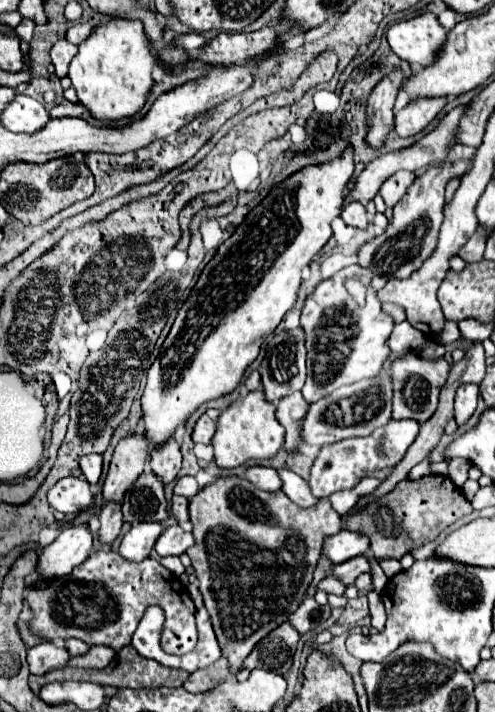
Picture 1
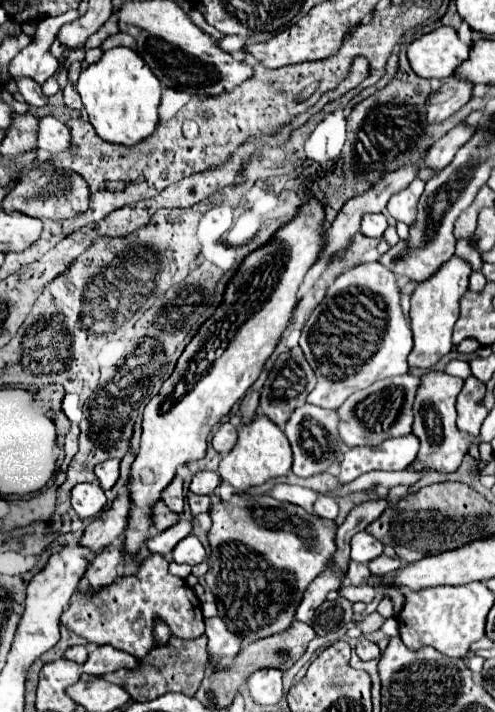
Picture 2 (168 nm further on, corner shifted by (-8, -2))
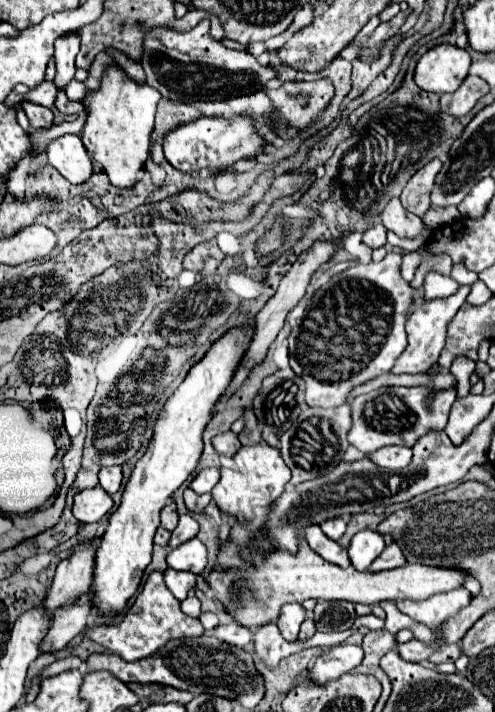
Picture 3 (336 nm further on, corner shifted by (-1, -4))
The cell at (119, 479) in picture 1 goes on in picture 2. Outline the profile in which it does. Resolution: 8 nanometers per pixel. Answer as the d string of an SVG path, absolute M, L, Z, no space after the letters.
M125 490L125 494L121 494L113 500L111 508L107 508L99 518L95 518L87 526L87 530L79 542L83 546L89 546L93 552L99 552L99 548L105 548L107 544L115 542L127 528L131 504L133 504L131 496Z

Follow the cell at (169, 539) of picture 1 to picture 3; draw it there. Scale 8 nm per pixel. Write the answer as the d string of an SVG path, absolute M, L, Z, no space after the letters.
M192 538L192 540L180 544L178 548L170 550L166 562L174 570L188 570L192 574L202 574L208 564L206 546L198 538Z

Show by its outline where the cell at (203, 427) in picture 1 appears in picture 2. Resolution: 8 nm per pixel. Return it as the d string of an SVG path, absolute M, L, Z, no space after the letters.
M225 422L225 424L221 424L221 426L215 430L211 444L213 444L213 448L215 448L217 452L227 454L227 452L233 448L235 440L237 440L237 430L235 430L229 422Z

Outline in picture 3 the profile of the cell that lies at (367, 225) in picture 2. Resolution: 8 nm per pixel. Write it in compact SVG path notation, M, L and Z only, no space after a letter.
M382 224L370 228L370 230L364 234L364 244L370 246L370 248L386 246L386 228L384 228Z

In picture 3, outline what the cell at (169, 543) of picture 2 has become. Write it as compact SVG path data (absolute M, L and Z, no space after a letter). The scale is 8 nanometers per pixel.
M190 514L180 516L180 522L178 522L176 530L172 532L172 538L170 538L168 550L172 550L172 548L180 546L182 542L186 542L186 540L190 540L190 538L194 538L194 536L198 534L198 528L200 528L200 526L198 526L198 522L196 522Z

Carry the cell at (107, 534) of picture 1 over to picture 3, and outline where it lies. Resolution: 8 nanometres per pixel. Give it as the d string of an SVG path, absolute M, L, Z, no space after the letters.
M90 594L80 598L80 602L76 602L74 606L62 606L60 610L56 610L56 618L50 624L48 634L40 642L40 654L58 652L66 648L68 642L86 628L86 618L90 610Z

